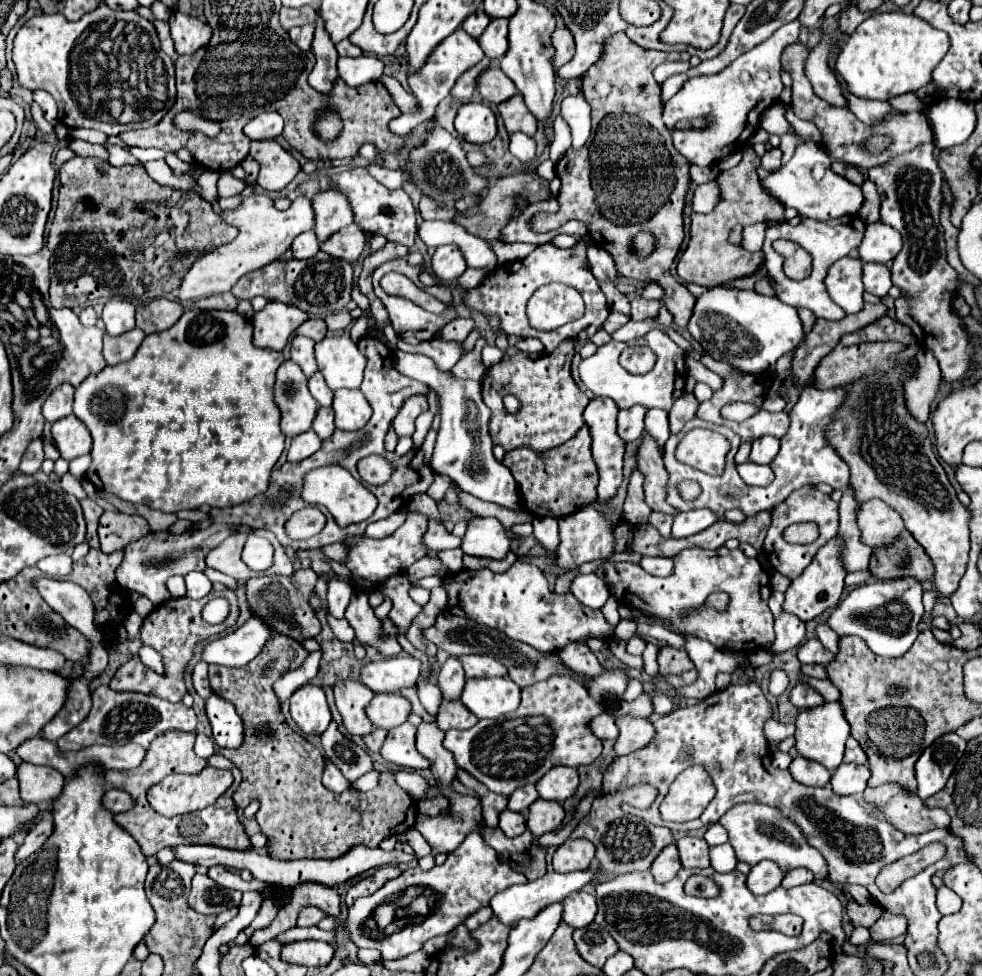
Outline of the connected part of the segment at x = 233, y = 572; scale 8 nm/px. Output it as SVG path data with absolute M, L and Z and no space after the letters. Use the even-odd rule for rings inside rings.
M235 533L229 535L219 547L215 547L211 553L207 553L207 567L213 567L233 579L241 579L247 581L255 575L267 575L267 573L257 573L253 569L249 569L243 561L241 561L241 551L245 545L247 535L245 533Z

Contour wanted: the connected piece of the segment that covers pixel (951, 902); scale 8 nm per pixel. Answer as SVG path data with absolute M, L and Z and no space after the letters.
M939 887L937 891L937 907L941 911L941 915L951 915L955 911L959 911L961 907L961 899L957 897L957 893L953 893L949 887Z

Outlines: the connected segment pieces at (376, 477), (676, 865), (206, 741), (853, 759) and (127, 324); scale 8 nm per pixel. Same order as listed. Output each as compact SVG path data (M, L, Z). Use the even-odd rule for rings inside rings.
M369 455L369 457L361 459L357 469L359 469L359 475L371 485L387 483L391 477L391 471L393 471L393 467L379 455Z
M671 843L667 845L657 857L655 857L655 863L651 865L651 873L655 877L657 883L665 883L665 881L671 881L677 871L681 869L681 861L679 861L679 851L677 851L677 845Z
M197 733L195 753L197 753L199 757L211 757L211 755L215 753L215 743L213 743L205 733Z
M853 737L847 739L845 761L847 761L847 763L867 763L867 755L865 755L865 751L861 749L861 745L859 745Z
M109 301L105 303L103 315L101 315L103 323L105 323L105 331L111 337L123 335L125 331L131 331L135 327L135 307L127 301Z

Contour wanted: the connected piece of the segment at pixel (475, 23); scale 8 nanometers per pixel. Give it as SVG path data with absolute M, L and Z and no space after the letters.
M479 9L479 11L475 11L473 15L469 15L469 17L463 21L461 27L463 27L471 37L477 39L477 37L487 29L489 21L491 21L491 17L489 17L483 9Z

